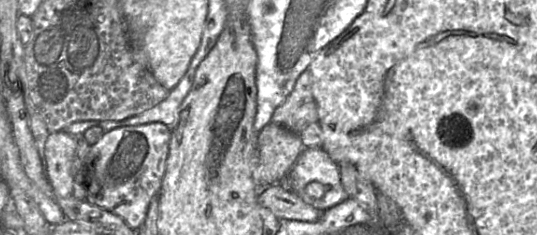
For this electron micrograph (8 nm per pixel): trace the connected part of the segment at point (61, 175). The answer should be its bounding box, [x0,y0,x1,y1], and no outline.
[45,130,78,197]

